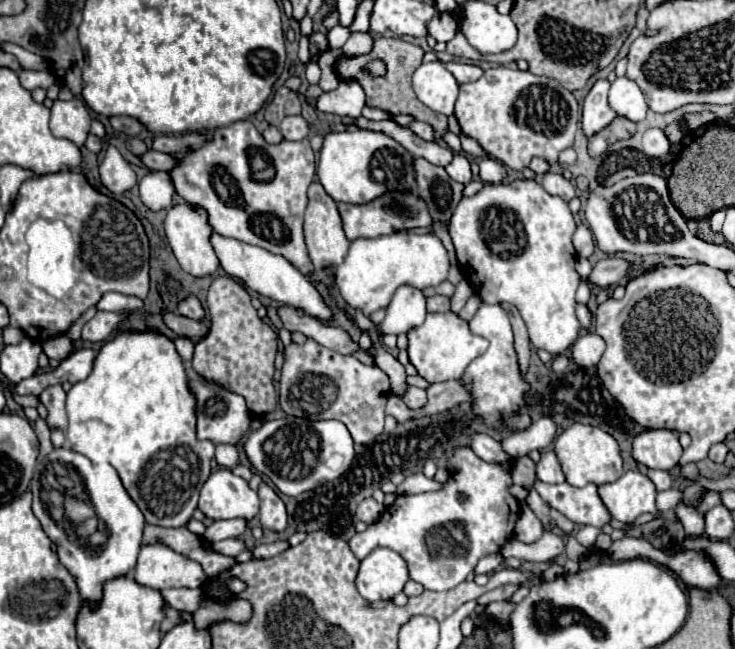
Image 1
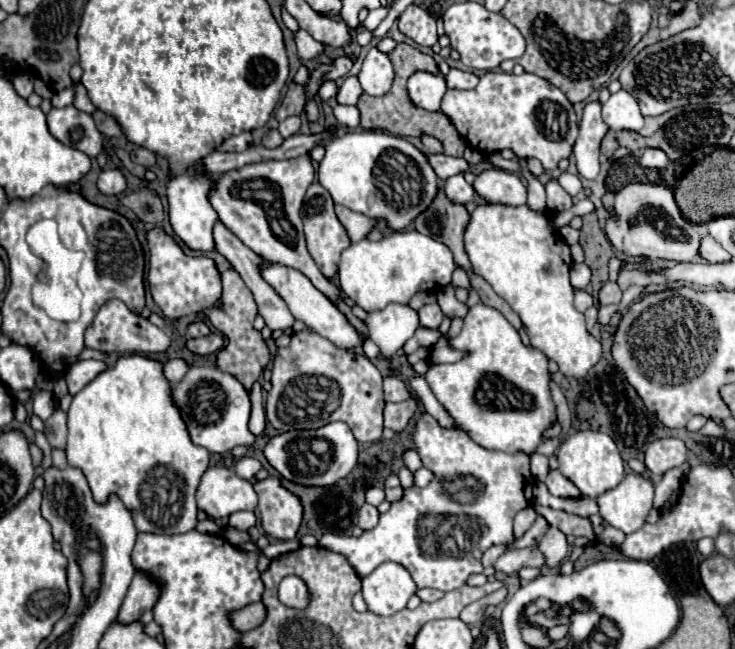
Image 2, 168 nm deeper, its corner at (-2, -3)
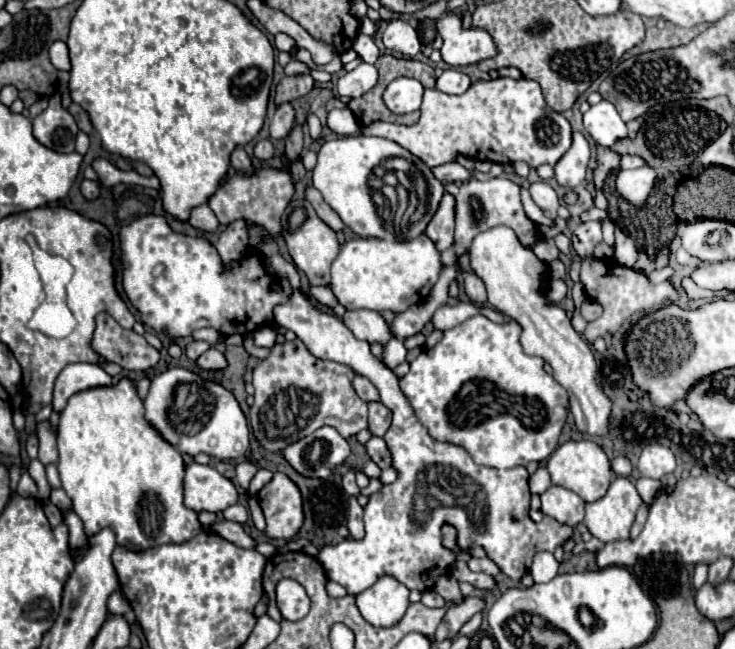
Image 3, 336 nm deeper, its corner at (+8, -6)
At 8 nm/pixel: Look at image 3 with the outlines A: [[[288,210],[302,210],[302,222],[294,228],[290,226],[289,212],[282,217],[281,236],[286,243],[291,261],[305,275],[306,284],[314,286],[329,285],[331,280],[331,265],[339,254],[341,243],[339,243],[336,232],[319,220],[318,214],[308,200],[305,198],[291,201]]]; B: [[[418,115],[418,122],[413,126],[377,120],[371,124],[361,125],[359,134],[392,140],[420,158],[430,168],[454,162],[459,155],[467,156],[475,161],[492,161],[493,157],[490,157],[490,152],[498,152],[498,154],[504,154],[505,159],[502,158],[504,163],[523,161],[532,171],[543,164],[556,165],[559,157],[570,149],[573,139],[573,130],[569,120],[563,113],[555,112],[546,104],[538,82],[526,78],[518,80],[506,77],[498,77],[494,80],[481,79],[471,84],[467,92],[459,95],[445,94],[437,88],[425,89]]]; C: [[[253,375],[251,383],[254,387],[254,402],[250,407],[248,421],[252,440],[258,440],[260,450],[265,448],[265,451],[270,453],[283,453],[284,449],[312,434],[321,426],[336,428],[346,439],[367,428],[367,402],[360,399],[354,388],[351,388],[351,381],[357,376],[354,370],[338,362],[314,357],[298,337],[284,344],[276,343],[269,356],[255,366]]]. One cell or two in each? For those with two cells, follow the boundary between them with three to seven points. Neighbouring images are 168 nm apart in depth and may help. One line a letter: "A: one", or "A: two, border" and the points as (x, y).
A: one
B: one
C: one

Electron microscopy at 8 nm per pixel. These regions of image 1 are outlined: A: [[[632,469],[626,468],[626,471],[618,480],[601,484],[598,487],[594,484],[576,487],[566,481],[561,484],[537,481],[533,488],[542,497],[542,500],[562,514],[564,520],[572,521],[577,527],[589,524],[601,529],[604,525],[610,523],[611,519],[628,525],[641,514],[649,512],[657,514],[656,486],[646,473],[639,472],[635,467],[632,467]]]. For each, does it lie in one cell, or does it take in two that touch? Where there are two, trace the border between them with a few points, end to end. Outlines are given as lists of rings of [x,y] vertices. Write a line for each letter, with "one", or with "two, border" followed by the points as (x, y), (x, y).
A: two, border (597, 487), (596, 490), (599, 498), (611, 518)

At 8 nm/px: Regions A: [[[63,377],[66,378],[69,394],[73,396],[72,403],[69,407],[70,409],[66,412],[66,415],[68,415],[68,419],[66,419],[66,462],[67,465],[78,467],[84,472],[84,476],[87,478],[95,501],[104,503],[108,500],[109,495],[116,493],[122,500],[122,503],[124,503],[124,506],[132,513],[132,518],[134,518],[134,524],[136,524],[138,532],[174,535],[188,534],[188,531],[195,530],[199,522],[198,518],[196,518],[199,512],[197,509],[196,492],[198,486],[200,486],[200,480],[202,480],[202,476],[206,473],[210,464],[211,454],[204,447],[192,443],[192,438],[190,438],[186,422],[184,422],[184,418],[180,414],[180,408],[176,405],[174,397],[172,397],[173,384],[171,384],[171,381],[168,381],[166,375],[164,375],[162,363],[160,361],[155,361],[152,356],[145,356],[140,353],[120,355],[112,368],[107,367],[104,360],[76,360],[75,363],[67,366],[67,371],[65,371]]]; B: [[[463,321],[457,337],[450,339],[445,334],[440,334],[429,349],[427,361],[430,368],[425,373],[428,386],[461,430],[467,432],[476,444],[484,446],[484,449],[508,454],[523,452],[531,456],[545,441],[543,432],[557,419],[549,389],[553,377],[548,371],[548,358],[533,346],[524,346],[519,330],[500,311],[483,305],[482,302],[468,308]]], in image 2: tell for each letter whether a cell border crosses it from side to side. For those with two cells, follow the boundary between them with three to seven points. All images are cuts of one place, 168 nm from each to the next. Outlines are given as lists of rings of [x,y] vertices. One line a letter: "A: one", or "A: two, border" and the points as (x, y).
A: two, border (107, 368), (102, 370), (73, 396)
B: two, border (451, 339), (450, 343), (454, 347), (464, 350), (467, 354), (455, 362), (429, 365)

